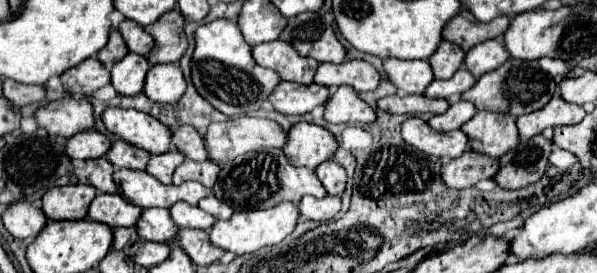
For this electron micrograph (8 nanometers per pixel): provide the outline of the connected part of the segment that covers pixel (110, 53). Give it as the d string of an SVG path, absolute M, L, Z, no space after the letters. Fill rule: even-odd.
M113 27L111 29L111 35L109 35L109 43L103 47L103 51L97 53L97 59L109 69L113 63L121 61L125 55L127 55L127 45L123 43L123 37L119 35L119 29Z

